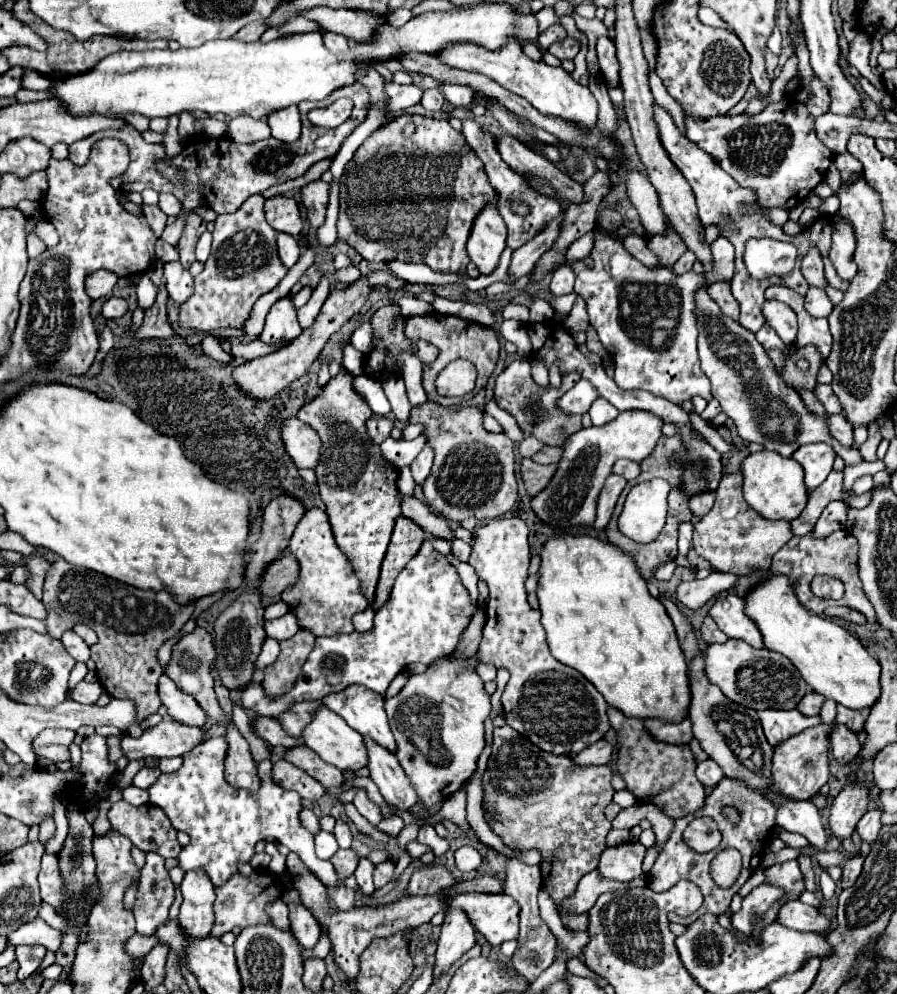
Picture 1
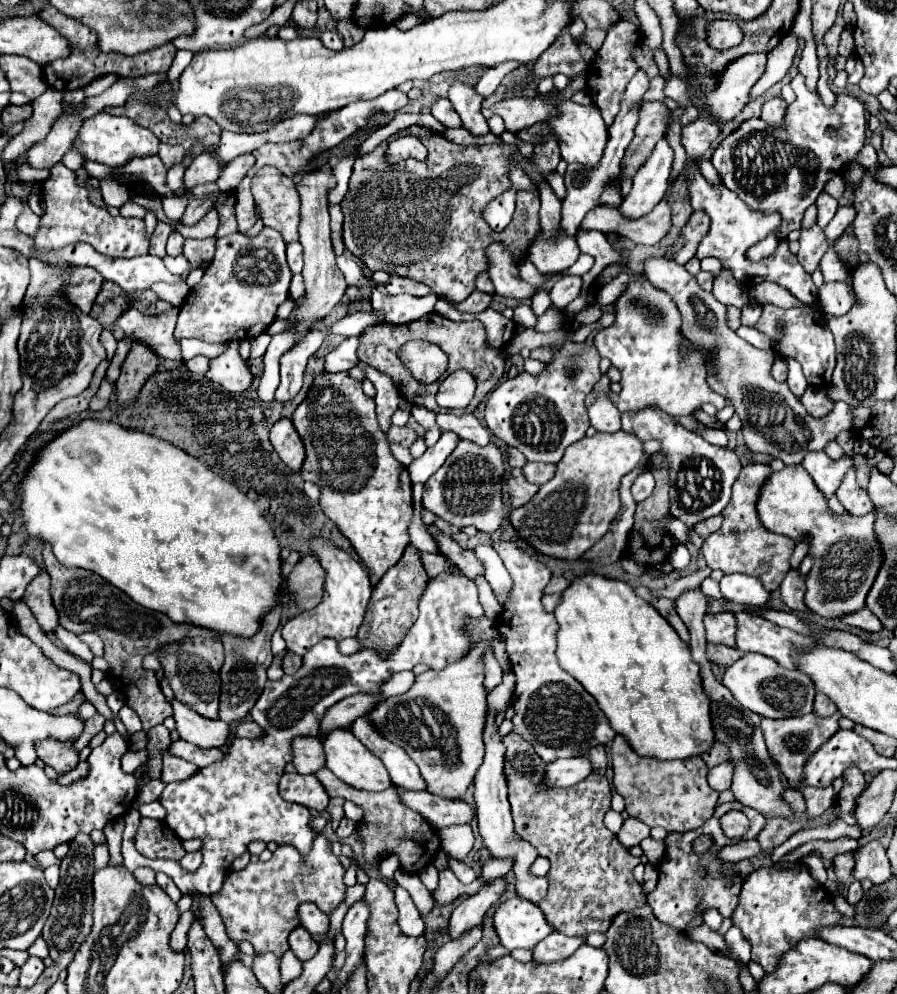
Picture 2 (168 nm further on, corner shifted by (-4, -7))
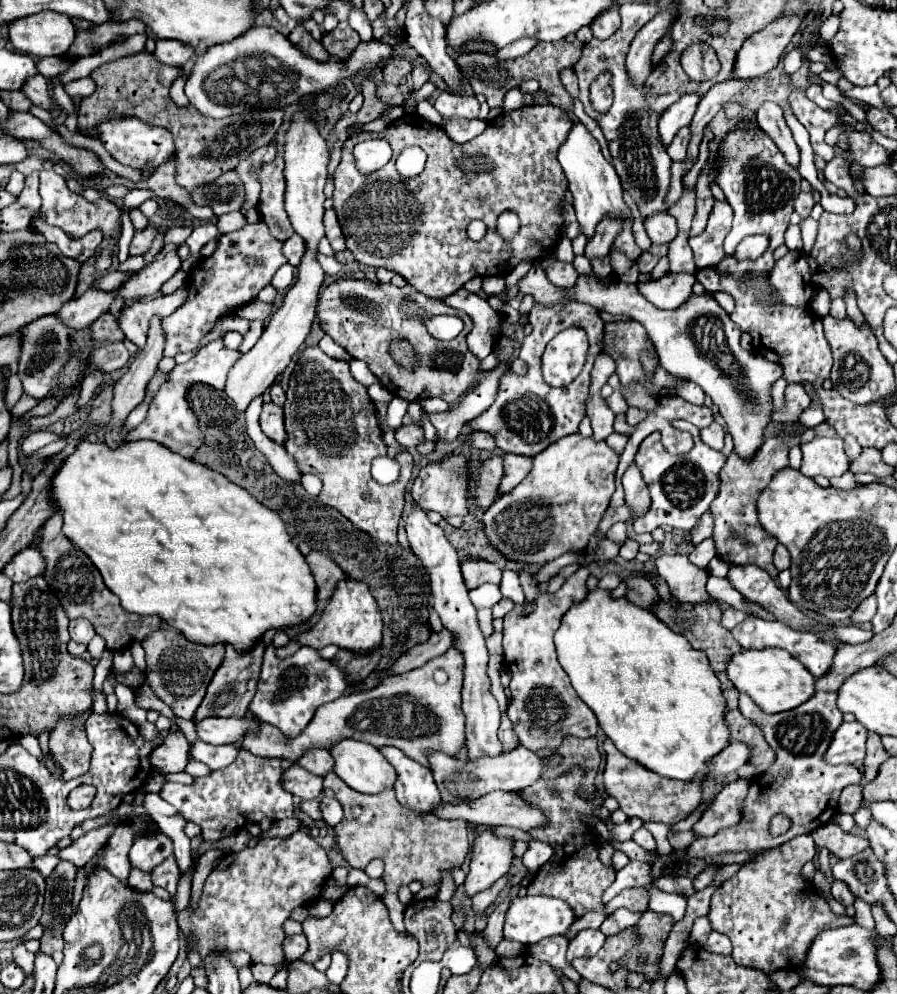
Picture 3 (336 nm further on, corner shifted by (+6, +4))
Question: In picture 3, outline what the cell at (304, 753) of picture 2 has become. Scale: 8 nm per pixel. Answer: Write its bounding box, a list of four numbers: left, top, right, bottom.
[296,748,334,776]

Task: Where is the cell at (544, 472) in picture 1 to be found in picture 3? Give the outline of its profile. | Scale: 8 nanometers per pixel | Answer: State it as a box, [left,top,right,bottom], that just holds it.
[476,454,504,508]

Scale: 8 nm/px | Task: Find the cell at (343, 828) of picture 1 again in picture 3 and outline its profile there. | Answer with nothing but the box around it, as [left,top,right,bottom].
[322,796,342,828]

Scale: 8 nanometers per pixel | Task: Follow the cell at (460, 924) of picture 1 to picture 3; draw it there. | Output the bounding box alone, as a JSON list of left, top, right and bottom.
[462,830,512,896]

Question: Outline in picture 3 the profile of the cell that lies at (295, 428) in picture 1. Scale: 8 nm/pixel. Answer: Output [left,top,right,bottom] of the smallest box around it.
[260,402,286,446]

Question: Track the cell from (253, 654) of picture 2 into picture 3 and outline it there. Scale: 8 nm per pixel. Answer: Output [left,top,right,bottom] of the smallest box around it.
[196,640,264,720]

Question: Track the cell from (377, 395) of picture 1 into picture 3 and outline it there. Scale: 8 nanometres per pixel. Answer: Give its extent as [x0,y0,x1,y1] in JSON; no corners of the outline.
[388,396,408,430]

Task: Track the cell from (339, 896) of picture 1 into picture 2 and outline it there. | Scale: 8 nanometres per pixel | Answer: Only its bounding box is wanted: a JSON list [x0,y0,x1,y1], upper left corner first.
[212,835,344,957]

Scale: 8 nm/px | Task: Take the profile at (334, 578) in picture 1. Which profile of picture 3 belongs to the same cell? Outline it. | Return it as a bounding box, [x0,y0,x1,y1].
[298,576,382,652]

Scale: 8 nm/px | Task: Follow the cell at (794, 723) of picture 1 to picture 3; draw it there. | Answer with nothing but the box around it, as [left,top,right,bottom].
[688,692,860,858]

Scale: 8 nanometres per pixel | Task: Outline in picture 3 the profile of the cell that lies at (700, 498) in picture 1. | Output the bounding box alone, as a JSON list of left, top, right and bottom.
[690,512,714,544]

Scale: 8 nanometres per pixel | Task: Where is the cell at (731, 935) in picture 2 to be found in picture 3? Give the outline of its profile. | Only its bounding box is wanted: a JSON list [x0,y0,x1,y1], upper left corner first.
[704,930,732,954]

